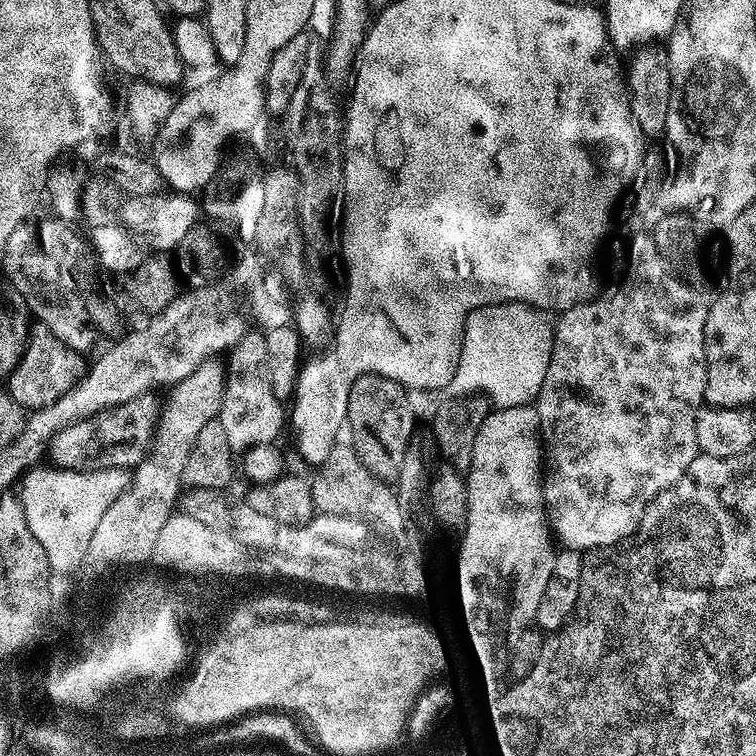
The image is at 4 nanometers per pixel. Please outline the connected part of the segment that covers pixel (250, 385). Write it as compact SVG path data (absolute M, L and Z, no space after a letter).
M248 332L229 351L228 357L223 402L217 419L222 422L232 452L243 454L256 445L273 444L278 440L283 426L286 426L286 408L270 385L263 333Z

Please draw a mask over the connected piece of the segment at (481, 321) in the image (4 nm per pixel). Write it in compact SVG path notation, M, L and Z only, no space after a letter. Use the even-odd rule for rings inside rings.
M491 304L474 310L464 324L458 370L454 370L454 378L446 389L447 395L472 398L479 394L496 408L532 404L542 390L542 382L546 382L553 331L553 321L529 304Z

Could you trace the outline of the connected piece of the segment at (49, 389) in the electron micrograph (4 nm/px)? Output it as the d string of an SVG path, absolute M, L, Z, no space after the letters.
M47 330L29 335L28 349L24 351L24 357L18 362L18 366L6 381L6 390L14 398L14 402L25 410L33 410L50 406L58 402L64 394L74 387L86 373L86 362L79 351L63 344L58 337Z

